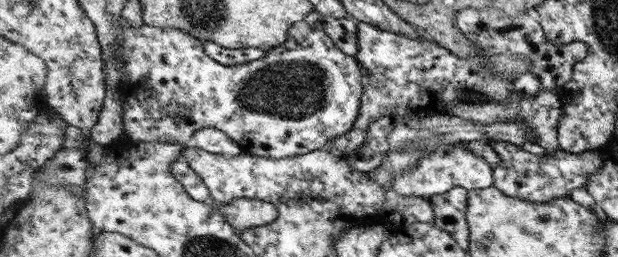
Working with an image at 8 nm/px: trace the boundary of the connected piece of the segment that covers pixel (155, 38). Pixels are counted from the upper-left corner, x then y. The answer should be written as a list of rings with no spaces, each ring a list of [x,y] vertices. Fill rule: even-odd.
[[[123,16],[119,18],[119,22],[121,22],[123,30],[125,30],[125,33],[123,33],[125,43],[117,49],[117,52],[119,52],[119,59],[121,59],[124,64],[124,71],[126,72],[125,82],[129,82],[129,86],[131,86],[133,90],[132,92],[125,92],[124,95],[124,99],[126,100],[125,135],[133,137],[135,140],[181,143],[189,147],[191,144],[195,143],[195,136],[202,128],[217,127],[228,132],[233,137],[233,142],[239,144],[243,153],[273,160],[287,160],[295,158],[295,156],[303,156],[309,154],[309,152],[325,149],[333,139],[351,131],[355,120],[359,118],[363,95],[366,91],[364,84],[364,65],[354,56],[349,56],[347,53],[344,53],[325,32],[310,27],[304,20],[301,20],[300,23],[293,26],[287,43],[281,44],[281,46],[277,48],[271,48],[271,50],[265,50],[265,56],[261,59],[233,66],[223,64],[221,61],[213,59],[207,53],[206,42],[196,39],[191,33],[185,33],[183,29],[156,28],[147,24],[143,24],[141,27],[135,27],[135,25],[131,25],[131,21],[127,21],[127,18]]]

